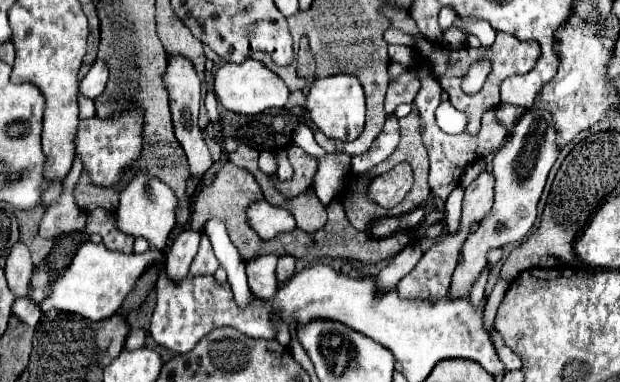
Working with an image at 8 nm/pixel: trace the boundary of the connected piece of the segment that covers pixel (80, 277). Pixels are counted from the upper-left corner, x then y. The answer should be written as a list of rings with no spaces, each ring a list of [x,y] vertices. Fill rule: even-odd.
[[[82,243],[72,259],[72,263],[50,283],[50,293],[48,297],[40,303],[42,313],[56,309],[56,311],[66,311],[66,313],[76,313],[84,319],[90,321],[102,321],[106,317],[112,317],[124,297],[132,291],[136,279],[144,273],[144,269],[156,261],[162,259],[162,253],[156,249],[150,249],[142,255],[124,255],[118,251],[106,249],[102,243]]]

